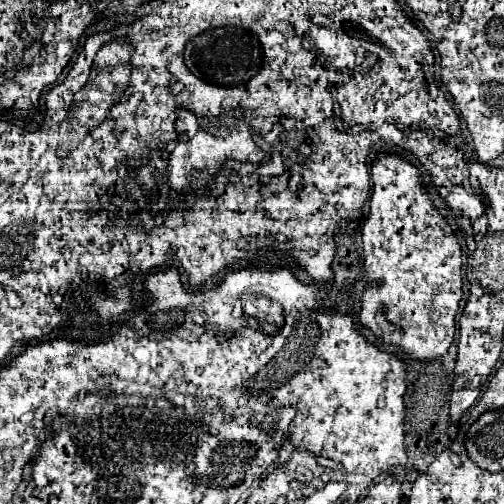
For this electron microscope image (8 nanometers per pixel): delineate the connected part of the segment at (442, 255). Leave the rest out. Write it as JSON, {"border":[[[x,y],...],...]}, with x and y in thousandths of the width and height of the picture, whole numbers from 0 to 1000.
{"border":[[[774,308],[774,312],[750,312],[750,319],[738,327],[738,403],[734,403],[734,431],[726,438],[726,450],[718,458],[718,482],[722,482],[722,542],[726,542],[726,569],[714,585],[714,597],[718,597],[718,613],[710,621],[710,637],[714,645],[722,645],[730,657],[742,661],[742,669],[762,681],[762,685],[786,685],[794,688],[798,700],[837,716],[837,712],[853,712],[853,708],[877,708],[885,704],[889,688],[897,685],[897,673],[901,673],[901,629],[905,629],[905,617],[909,617],[909,597],[917,589],[917,546],[913,546],[913,526],[917,526],[917,498],[913,498],[913,486],[909,478],[901,474],[897,466],[897,454],[893,446],[881,438],[881,431],[861,415],[861,407],[853,403],[849,387],[841,383],[841,375],[833,371],[833,347],[829,347],[829,335],[813,323],[806,323],[802,315],[794,315],[790,308]]]}

